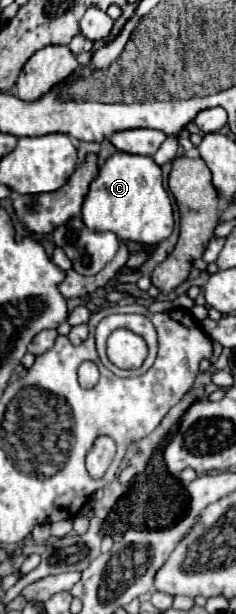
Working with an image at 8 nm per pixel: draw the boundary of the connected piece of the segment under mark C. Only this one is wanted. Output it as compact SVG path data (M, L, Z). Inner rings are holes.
M121 151L111 155L89 185L81 217L91 231L111 231L127 243L161 243L173 231L173 207L169 195L163 189L161 167L145 155L131 155Z

